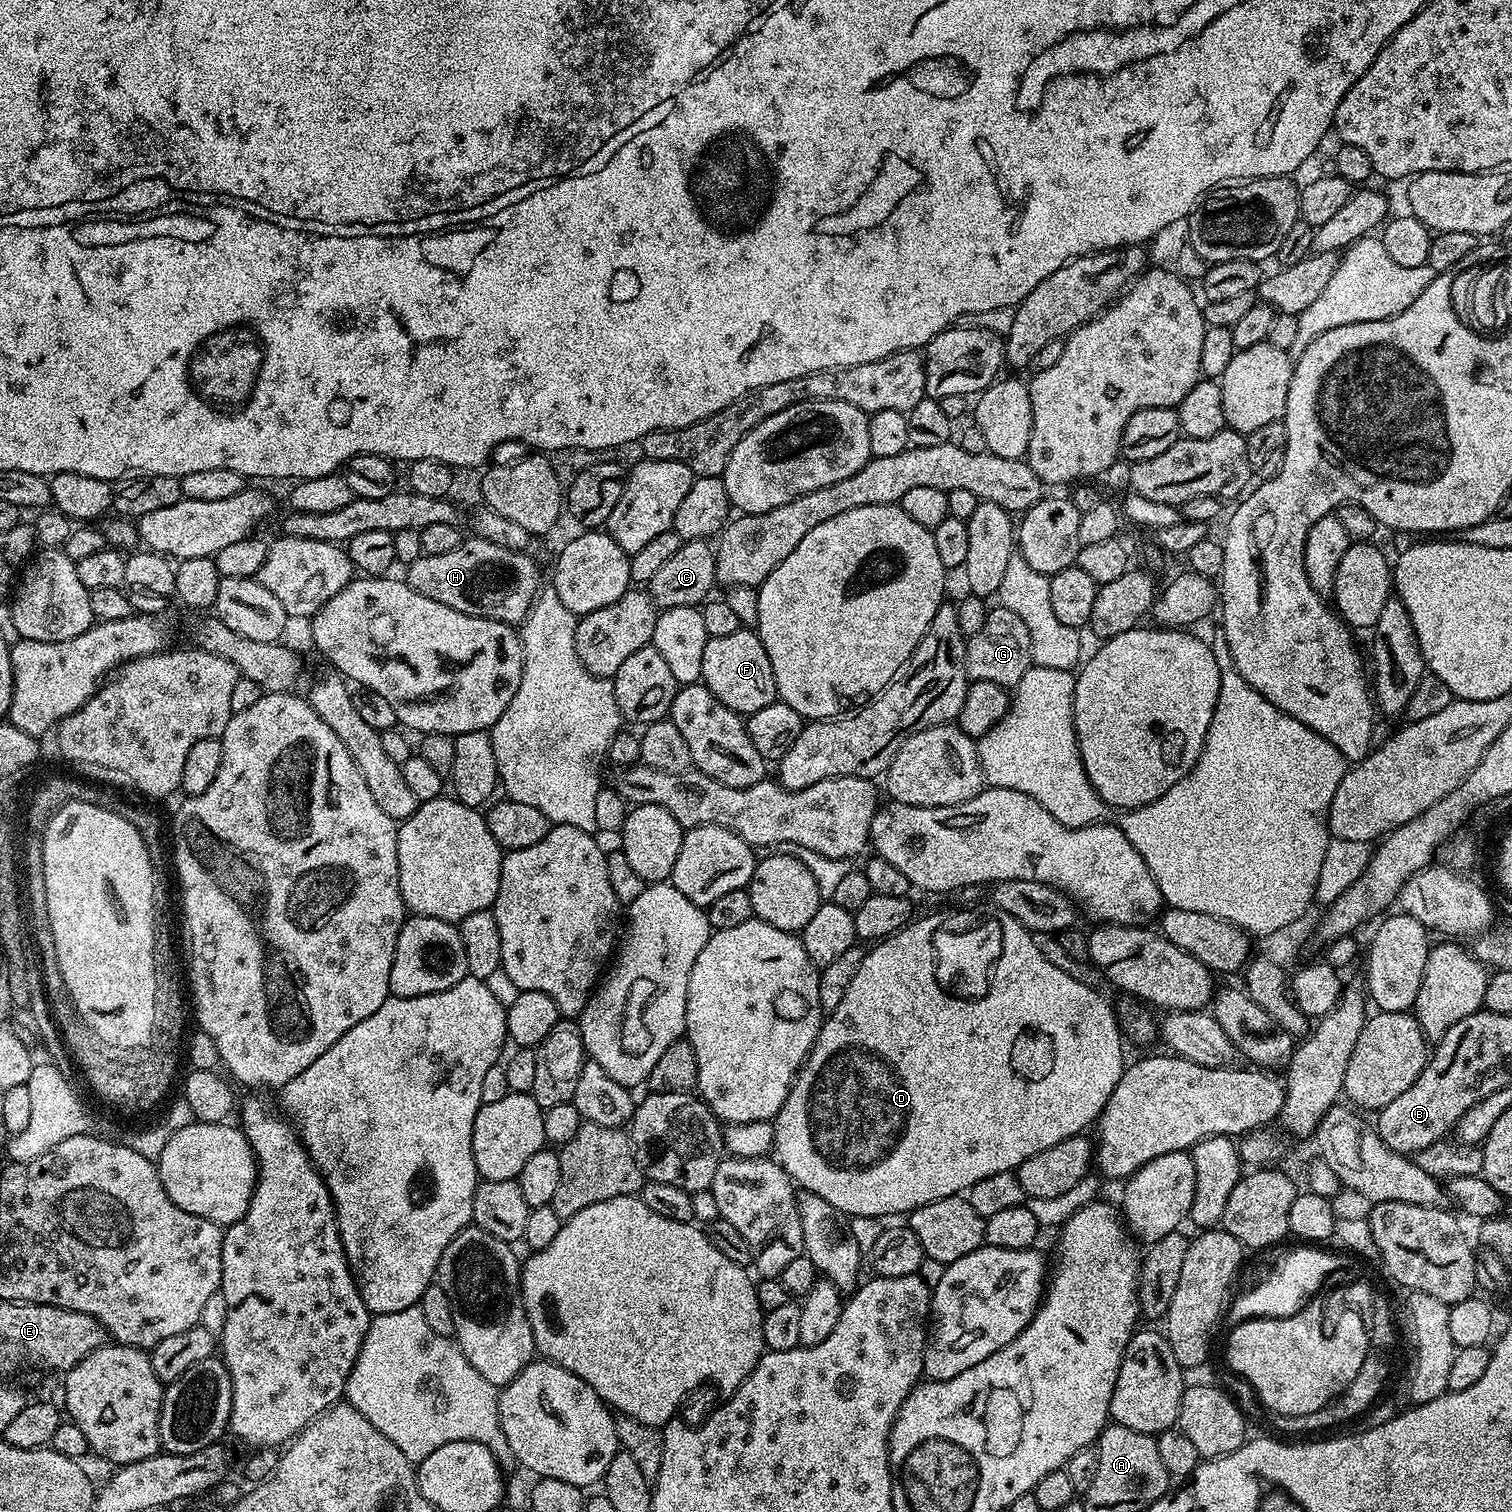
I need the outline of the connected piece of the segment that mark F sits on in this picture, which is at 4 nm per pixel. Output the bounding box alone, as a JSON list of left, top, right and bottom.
[700,626,778,714]

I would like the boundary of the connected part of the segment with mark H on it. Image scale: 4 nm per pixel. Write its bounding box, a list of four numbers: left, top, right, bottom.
[407,539,542,626]

